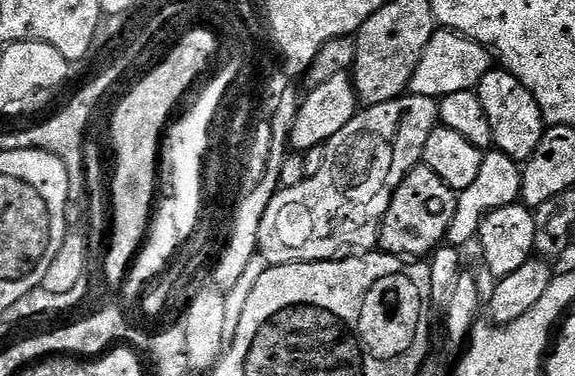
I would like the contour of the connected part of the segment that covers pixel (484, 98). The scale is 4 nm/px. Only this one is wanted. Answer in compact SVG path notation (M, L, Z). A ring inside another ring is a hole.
M492 68L484 76L484 80L480 80L476 93L484 104L484 112L488 112L488 124L492 124L496 149L512 156L512 160L519 164L529 162L540 144L542 133L547 128L532 92L528 92L528 88L524 88L520 79L509 70Z

